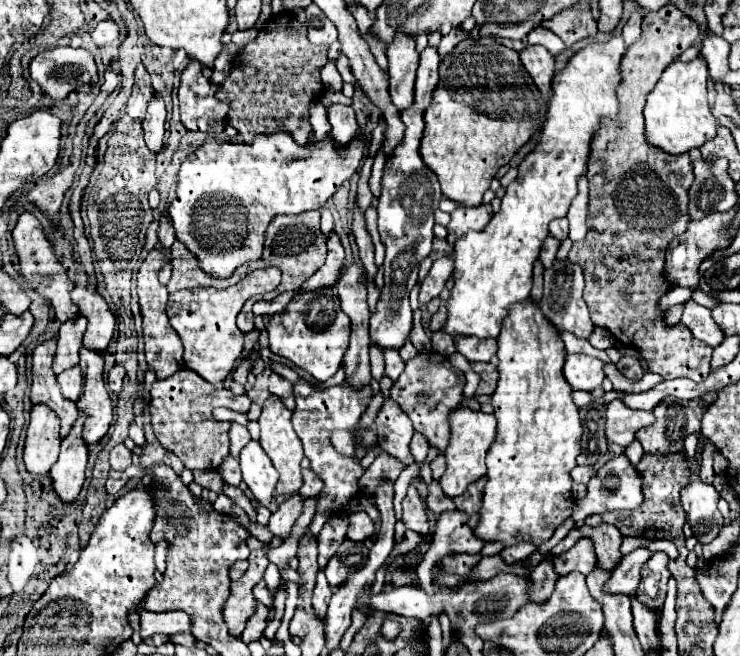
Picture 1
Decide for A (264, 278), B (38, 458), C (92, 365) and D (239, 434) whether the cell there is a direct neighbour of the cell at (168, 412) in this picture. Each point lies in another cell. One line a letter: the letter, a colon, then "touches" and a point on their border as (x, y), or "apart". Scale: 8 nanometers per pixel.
A: touches (202, 377)
B: apart
C: apart
D: touches (228, 438)

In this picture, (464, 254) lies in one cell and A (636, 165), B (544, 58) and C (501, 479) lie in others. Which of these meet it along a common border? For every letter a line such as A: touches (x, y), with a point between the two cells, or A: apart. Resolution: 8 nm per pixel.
A: touches (607, 118)
B: touches (550, 84)
C: touches (508, 314)

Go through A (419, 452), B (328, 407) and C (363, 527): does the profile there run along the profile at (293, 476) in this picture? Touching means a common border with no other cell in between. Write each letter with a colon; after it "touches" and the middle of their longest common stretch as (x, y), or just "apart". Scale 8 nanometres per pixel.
A: apart
B: touches (296, 433)
C: apart

